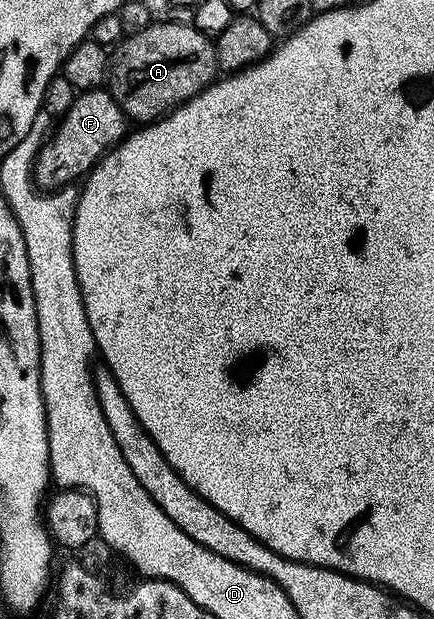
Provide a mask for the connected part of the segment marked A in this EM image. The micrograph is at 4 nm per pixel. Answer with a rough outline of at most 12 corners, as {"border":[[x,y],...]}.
{"border":[[151,22],[112,49],[107,91],[156,122],[218,79],[214,41]]}

